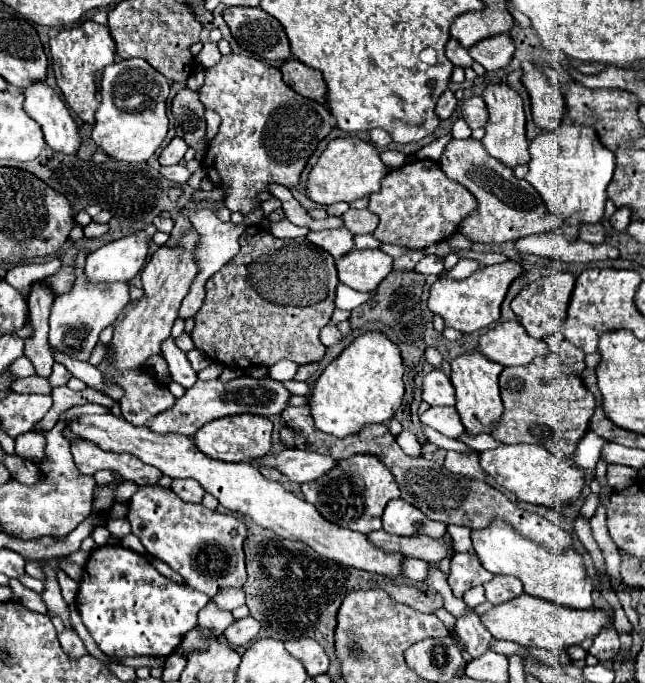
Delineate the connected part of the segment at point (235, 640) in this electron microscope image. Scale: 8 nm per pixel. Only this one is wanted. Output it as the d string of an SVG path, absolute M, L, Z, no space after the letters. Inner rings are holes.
M245 617L241 621L235 621L233 625L229 625L223 633L223 637L227 639L229 645L233 647L241 647L241 645L247 645L249 641L253 641L259 633L259 621L255 621L253 617Z

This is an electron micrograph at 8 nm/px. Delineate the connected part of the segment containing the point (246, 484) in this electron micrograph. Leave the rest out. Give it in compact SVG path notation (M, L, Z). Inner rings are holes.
M111 413L107 415L81 415L79 421L69 421L67 423L73 433L79 437L85 437L87 441L99 445L105 451L113 453L131 453L139 457L143 463L157 467L163 475L177 479L177 477L191 477L203 485L207 493L219 499L219 503L243 517L253 519L257 525L267 527L275 531L277 535L291 539L291 541L301 541L315 549L321 557L345 563L349 567L385 575L385 577L399 577L403 573L403 555L401 553L387 553L367 539L363 533L355 533L351 529L343 529L335 523L329 523L319 515L319 511L309 505L307 501L295 497L293 493L285 491L285 487L277 481L265 479L251 463L225 463L225 461L215 461L207 457L205 453L199 453L197 445L193 439L185 435L157 435L149 431L147 427L135 427L123 417L115 417Z

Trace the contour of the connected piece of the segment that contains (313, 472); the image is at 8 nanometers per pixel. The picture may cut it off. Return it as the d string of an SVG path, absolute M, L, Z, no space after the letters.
M283 449L277 455L267 455L261 459L251 461L255 467L275 467L281 471L289 481L295 483L307 483L315 481L329 469L337 465L337 459L331 459L331 455L319 455L313 451L299 451L299 449Z

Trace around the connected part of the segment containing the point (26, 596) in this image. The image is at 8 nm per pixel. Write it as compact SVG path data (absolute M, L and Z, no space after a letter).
M15 578L10 579L8 585L13 589L13 599L15 599L15 601L23 603L27 609L31 609L31 611L35 611L35 613L45 613L45 615L49 613L47 607L45 607L45 603L43 603L43 599L41 599L41 595L37 595L35 591L23 587Z

